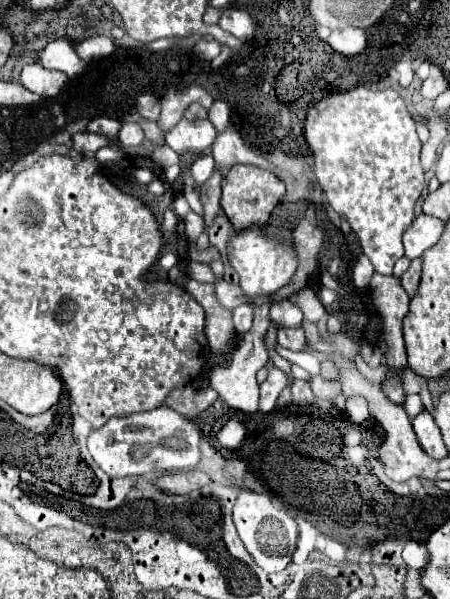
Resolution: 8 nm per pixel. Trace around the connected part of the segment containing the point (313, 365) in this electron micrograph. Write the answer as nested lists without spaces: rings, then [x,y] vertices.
[[[275,343],[275,351],[277,351],[281,357],[285,357],[287,361],[291,361],[291,363],[297,363],[297,365],[305,367],[309,373],[313,373],[313,375],[319,375],[319,369],[321,369],[321,365],[319,365],[319,361],[317,361],[317,357],[315,357],[313,353],[307,353],[307,351],[293,353],[293,351],[289,351],[289,349],[283,349],[279,343]]]

